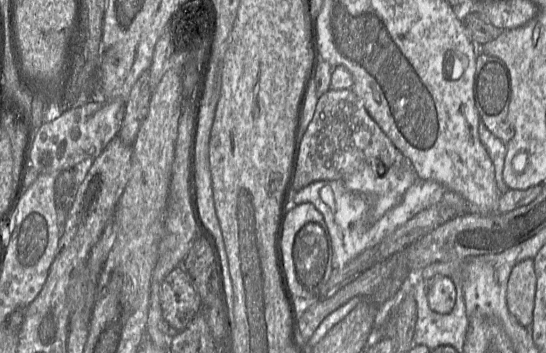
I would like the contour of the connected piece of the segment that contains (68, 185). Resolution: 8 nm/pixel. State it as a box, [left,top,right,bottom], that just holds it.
[55,161,92,236]

